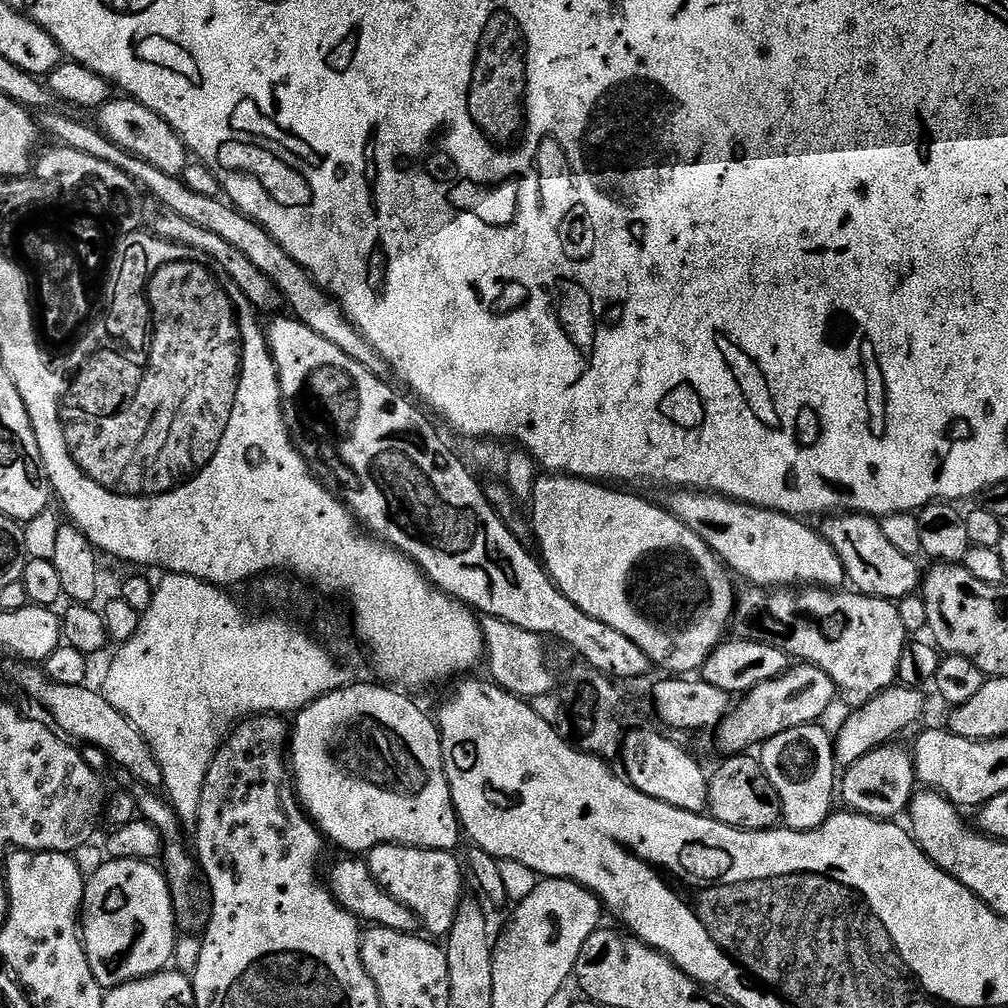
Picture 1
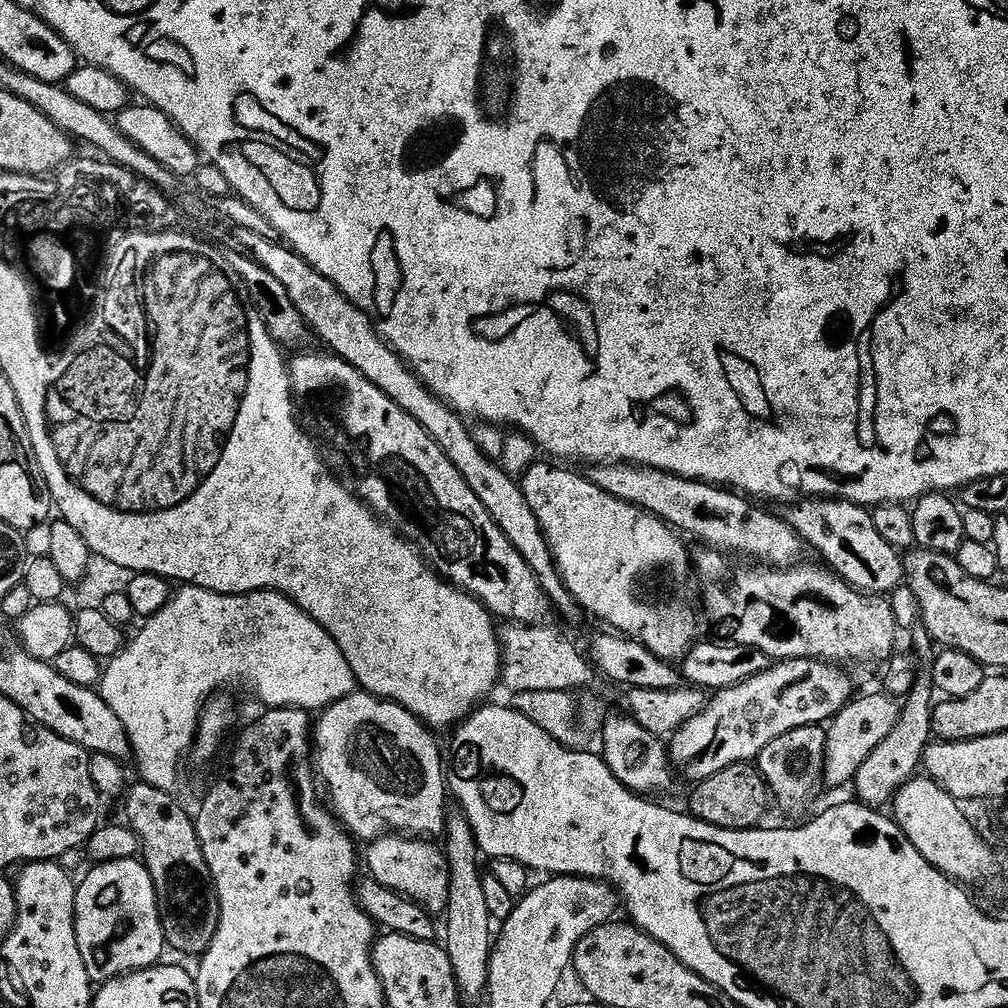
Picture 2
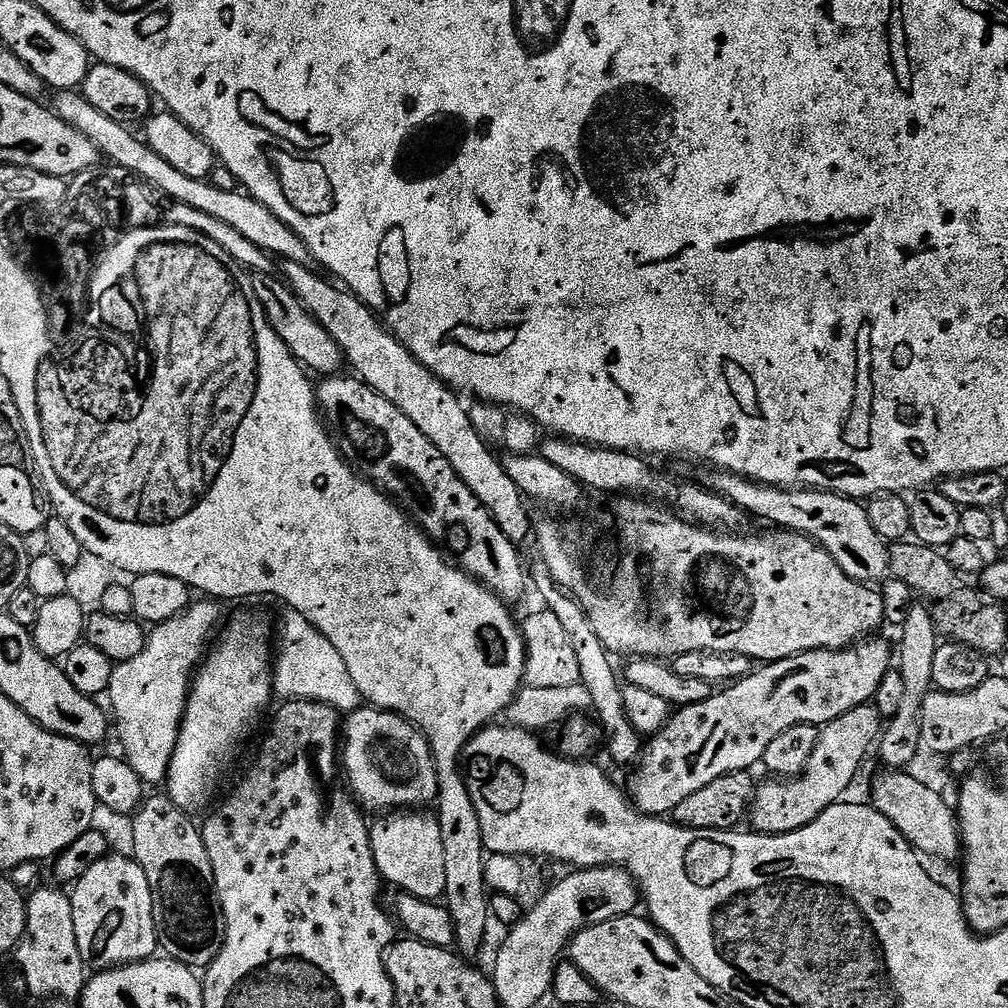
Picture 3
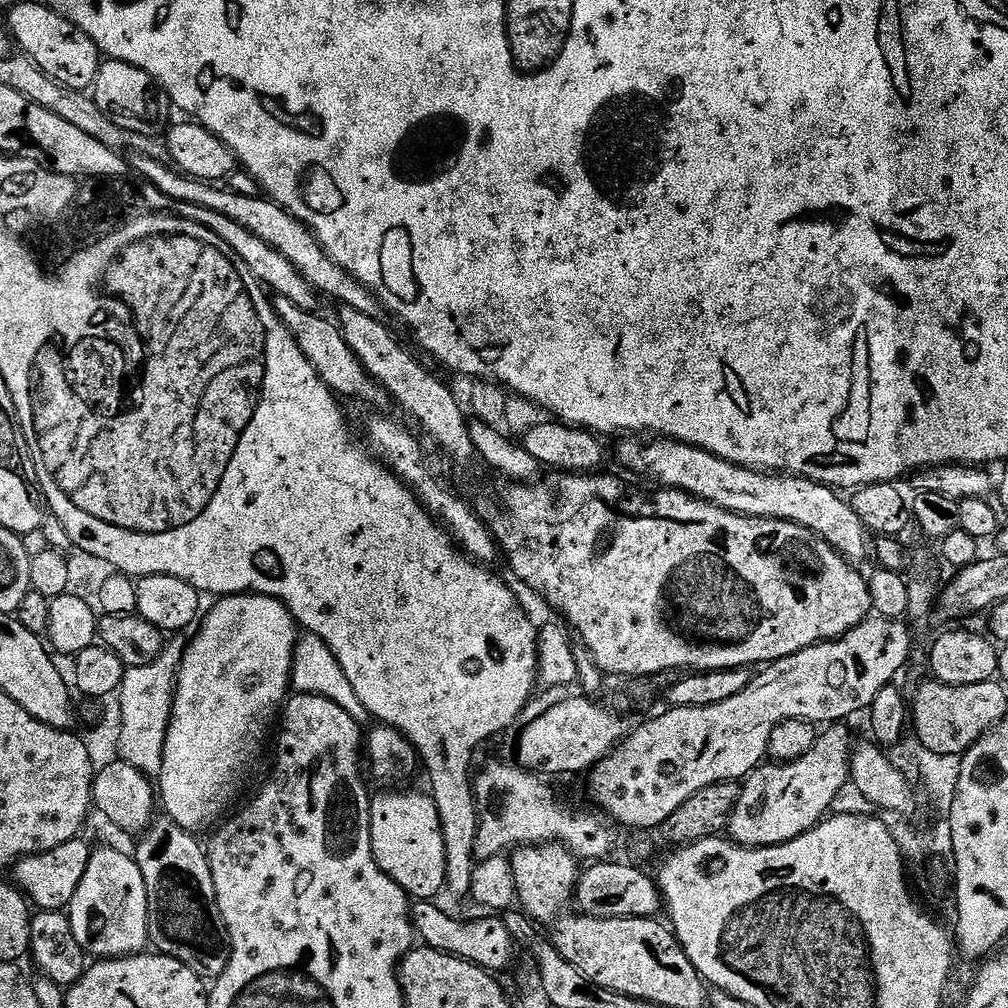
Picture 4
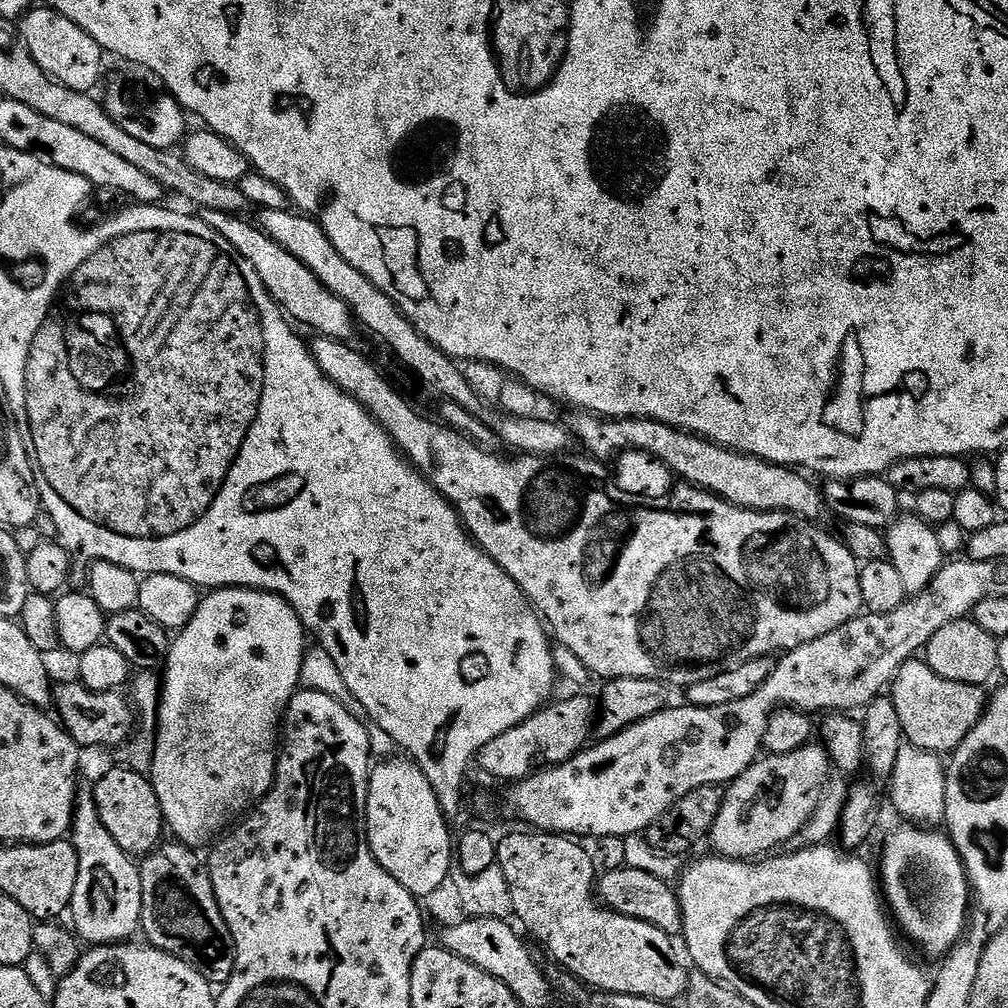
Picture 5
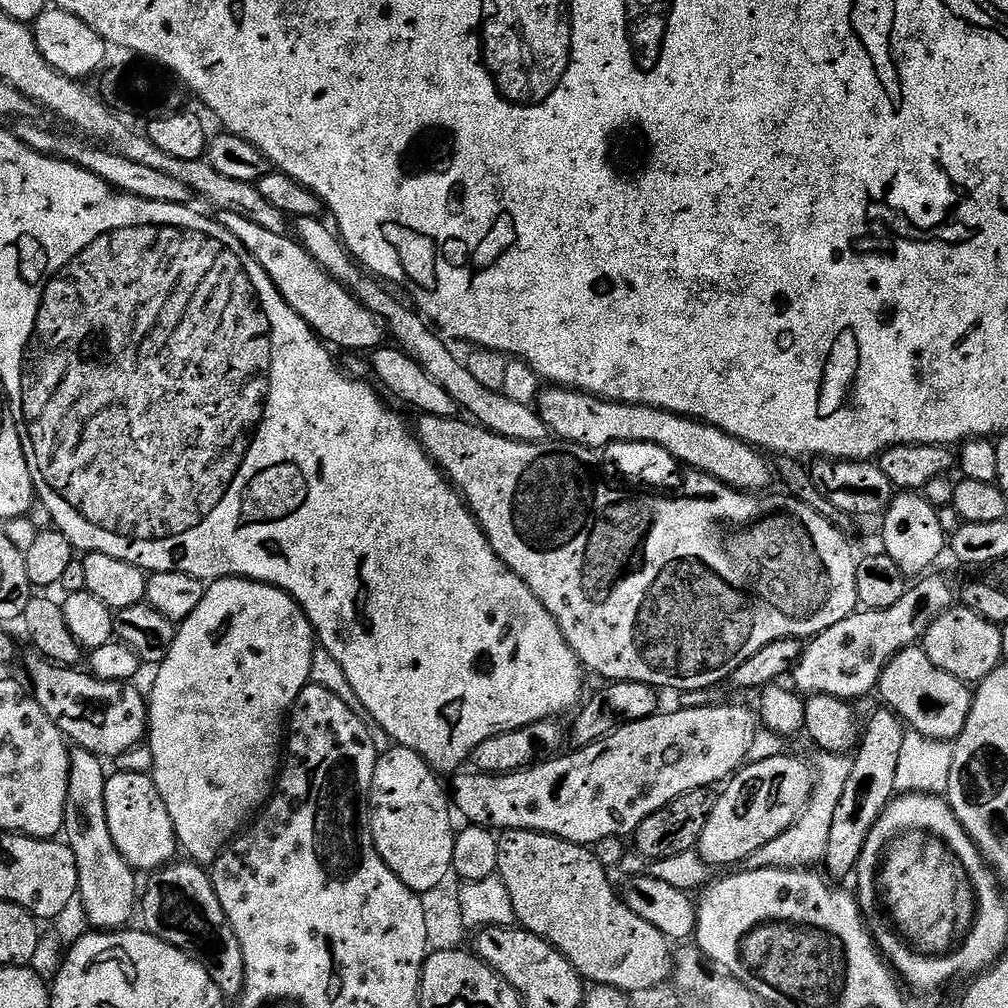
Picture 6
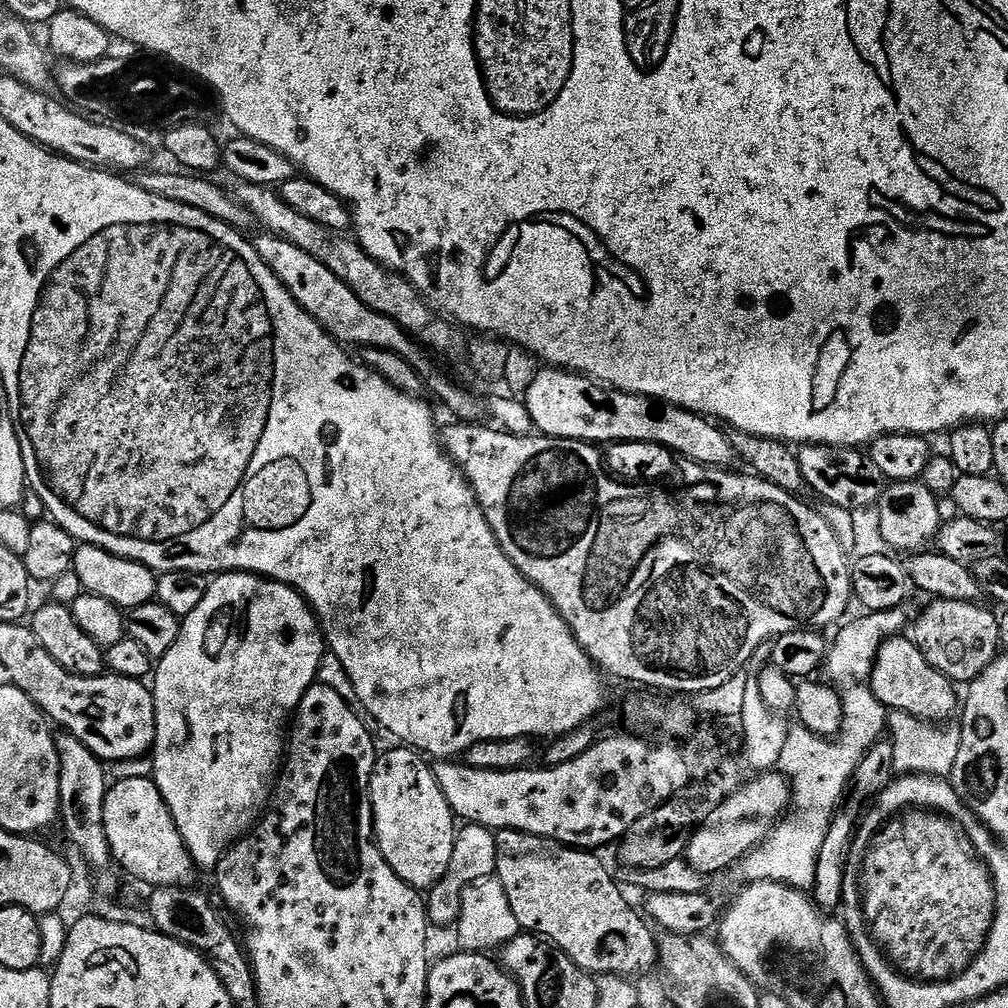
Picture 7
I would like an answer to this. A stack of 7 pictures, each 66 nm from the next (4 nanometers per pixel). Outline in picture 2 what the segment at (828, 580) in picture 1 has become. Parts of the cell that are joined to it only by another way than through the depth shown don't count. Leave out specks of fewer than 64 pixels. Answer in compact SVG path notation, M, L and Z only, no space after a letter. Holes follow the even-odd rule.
M594 464L586 475L598 490L606 490L606 494L657 516L685 537L693 536L708 544L704 546L709 549L724 554L741 552L764 566L791 566L801 559L800 551L805 551L804 541L788 525L787 519L780 517L779 520L774 513L759 508L764 506L727 487L646 468L643 464Z

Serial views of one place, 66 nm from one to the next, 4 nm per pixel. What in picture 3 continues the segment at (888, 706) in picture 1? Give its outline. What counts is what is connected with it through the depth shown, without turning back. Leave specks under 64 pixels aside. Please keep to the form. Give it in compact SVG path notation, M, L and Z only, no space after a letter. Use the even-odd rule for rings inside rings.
M871 703L858 706L820 728L818 746L806 762L803 776L768 778L756 789L750 809L751 827L765 836L777 836L798 830L818 818L832 804L845 799L848 787L856 780L868 751L873 751L882 731L880 711Z

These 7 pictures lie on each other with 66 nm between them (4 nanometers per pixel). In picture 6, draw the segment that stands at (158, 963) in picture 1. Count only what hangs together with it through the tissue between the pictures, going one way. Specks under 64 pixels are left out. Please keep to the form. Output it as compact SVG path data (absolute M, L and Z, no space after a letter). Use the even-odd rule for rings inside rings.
M84 748L71 749L70 782L66 786L66 814L63 839L78 862L78 904L84 907L84 916L96 930L120 930L138 908L137 873L124 860L110 836L107 825L106 798L103 797L106 771L105 761Z

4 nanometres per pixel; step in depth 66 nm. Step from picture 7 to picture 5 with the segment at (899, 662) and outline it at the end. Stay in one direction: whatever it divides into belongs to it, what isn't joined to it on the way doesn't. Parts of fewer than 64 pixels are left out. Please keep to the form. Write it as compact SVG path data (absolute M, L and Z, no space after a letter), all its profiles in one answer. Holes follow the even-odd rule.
M923 659L908 660L896 671L896 679L890 685L892 701L898 706L898 718L902 718L902 726L907 743L914 748L921 748L927 752L937 754L951 754L970 734L970 730L980 721L980 715L990 699L989 693L978 684L963 684L944 680Z

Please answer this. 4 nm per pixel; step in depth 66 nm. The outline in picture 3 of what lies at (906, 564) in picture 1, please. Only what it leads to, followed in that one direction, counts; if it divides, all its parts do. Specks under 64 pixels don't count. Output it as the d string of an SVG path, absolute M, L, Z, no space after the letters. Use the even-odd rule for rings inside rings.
M708 470L702 477L702 483L714 494L738 506L749 517L757 516L758 519L765 520L768 523L765 525L809 536L824 547L830 558L838 562L838 566L842 566L849 580L876 586L889 575L889 545L880 537L878 530L870 526L867 507L851 496L821 492L815 488L777 488L775 484L760 484L756 480L723 470Z

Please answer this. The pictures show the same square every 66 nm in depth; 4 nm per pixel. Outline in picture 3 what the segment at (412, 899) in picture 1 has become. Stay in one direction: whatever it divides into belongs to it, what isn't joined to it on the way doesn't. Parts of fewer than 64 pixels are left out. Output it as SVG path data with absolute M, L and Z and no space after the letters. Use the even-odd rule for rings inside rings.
M396 810L391 814L379 817L377 824L371 825L372 853L376 869L380 871L381 877L388 880L402 892L409 892L420 897L421 900L439 901L446 890L446 865L444 852L442 851L442 830L438 826L435 815L424 810Z

